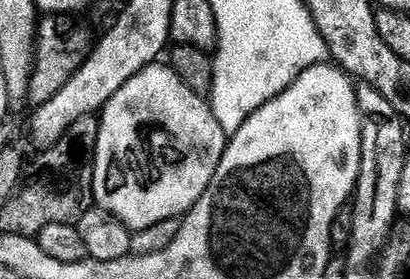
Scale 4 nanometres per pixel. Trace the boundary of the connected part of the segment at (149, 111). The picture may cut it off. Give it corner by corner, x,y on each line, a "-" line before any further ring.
155,64
136,72
132,80
107,100
100,111
98,139
92,159
95,205
132,232
189,213
208,188
228,135
220,128
213,105
184,82
169,65

